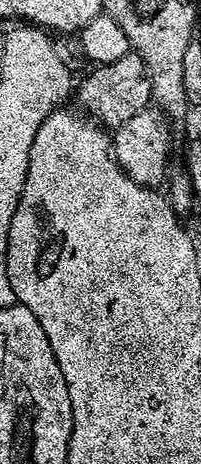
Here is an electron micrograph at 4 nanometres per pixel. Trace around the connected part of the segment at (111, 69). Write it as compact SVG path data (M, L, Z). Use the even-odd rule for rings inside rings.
M129 51L116 62L93 67L92 72L80 83L77 83L74 96L78 105L89 117L110 130L123 124L127 119L145 111L151 103L152 87L150 86L147 68L141 56Z

